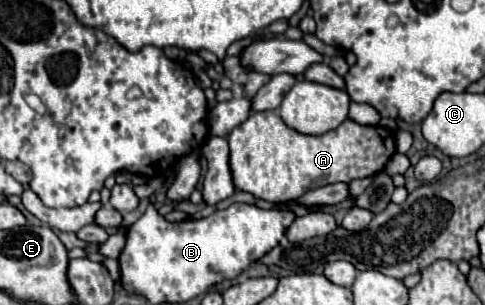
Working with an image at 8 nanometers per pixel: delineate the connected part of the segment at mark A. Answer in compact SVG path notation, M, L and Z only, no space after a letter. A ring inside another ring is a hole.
M268 110L268 112L254 112L246 122L236 126L230 136L230 168L232 168L232 178L238 190L250 192L256 198L262 198L266 202L288 202L300 198L304 192L336 184L336 182L352 182L354 178L372 178L374 174L382 172L386 162L394 156L396 152L396 140L394 132L384 126L362 126L350 118L346 118L336 130L330 130L320 136L306 136L300 134L292 128L288 128L282 118Z

